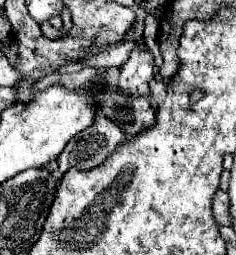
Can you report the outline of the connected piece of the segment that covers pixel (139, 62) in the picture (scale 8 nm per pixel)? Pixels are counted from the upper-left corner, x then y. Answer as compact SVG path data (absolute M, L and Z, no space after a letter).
M145 44L135 48L127 60L127 64L121 68L119 76L119 88L123 94L129 96L147 96L149 94L149 80L155 78L157 66L153 62L151 52Z

